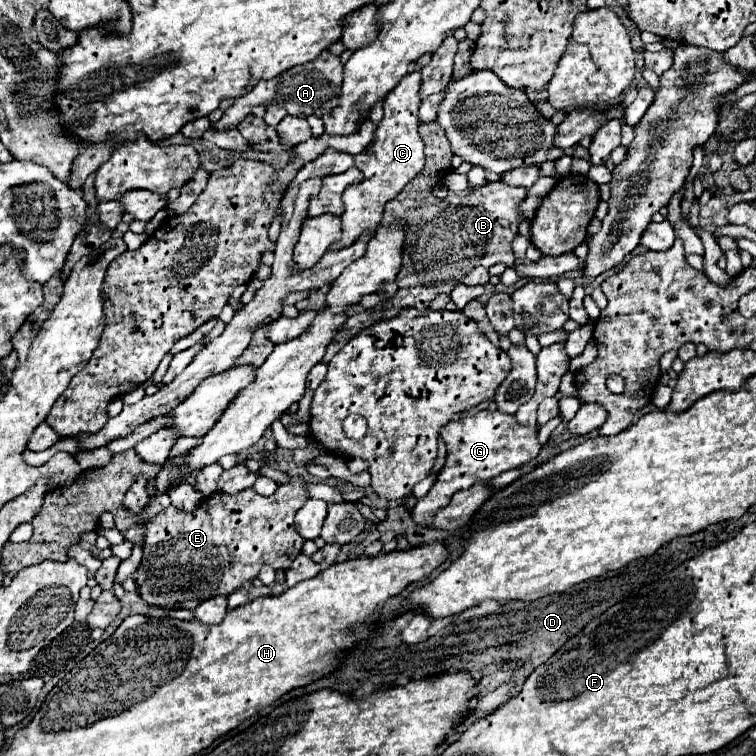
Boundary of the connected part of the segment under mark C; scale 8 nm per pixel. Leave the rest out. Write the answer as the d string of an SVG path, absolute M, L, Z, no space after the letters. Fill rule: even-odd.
M409 72L383 100L383 120L379 122L375 136L367 148L355 156L355 166L363 170L365 178L359 184L347 188L341 196L343 214L341 214L341 240L333 242L329 248L339 250L355 242L365 230L375 230L383 218L385 204L403 190L403 186L423 170L423 140L417 134L417 108L421 104L421 72Z

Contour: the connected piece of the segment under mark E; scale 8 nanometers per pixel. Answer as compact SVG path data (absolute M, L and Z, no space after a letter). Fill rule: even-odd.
M293 476L287 484L279 486L273 496L265 498L257 494L253 488L247 488L239 494L213 494L199 504L193 514L179 512L175 506L167 506L161 510L149 524L147 536L143 544L143 562L135 572L135 582L141 598L147 604L155 604L159 608L187 608L193 610L197 602L207 600L215 594L231 594L243 582L253 580L259 572L261 564L271 564L275 570L287 568L295 556L301 554L303 538L295 530L295 514L307 502L307 482L301 476Z

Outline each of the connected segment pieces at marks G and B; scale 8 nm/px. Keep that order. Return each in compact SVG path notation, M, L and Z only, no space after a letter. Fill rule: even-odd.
M481 410L473 416L461 416L459 420L447 422L441 428L441 438L447 446L445 466L439 472L433 488L423 498L419 498L411 510L413 522L417 524L419 520L423 520L423 516L427 516L427 512L435 512L435 508L449 504L451 496L457 490L471 488L475 482L489 480L499 476L501 472L519 468L529 460L533 460L541 450L537 442L537 430L519 426L515 416L503 412L489 412L489 410Z
M491 182L479 188L479 192L473 192L471 200L467 200L465 204L457 204L457 206L427 204L427 208L421 208L419 212L413 212L409 218L405 218L403 264L395 278L399 290L391 298L379 302L377 306L361 314L347 316L345 320L347 324L343 324L339 334L333 336L321 362L327 364L331 356L365 326L371 326L373 322L383 318L393 318L405 306L427 310L429 302L437 296L437 292L427 292L429 288L417 288L417 286L437 280L439 282L457 280L467 286L487 284L487 272L493 264L505 262L507 266L513 266L511 242L517 236L517 226L521 222L521 214L517 212L517 206L523 204L525 198L527 198L527 188L523 186Z

